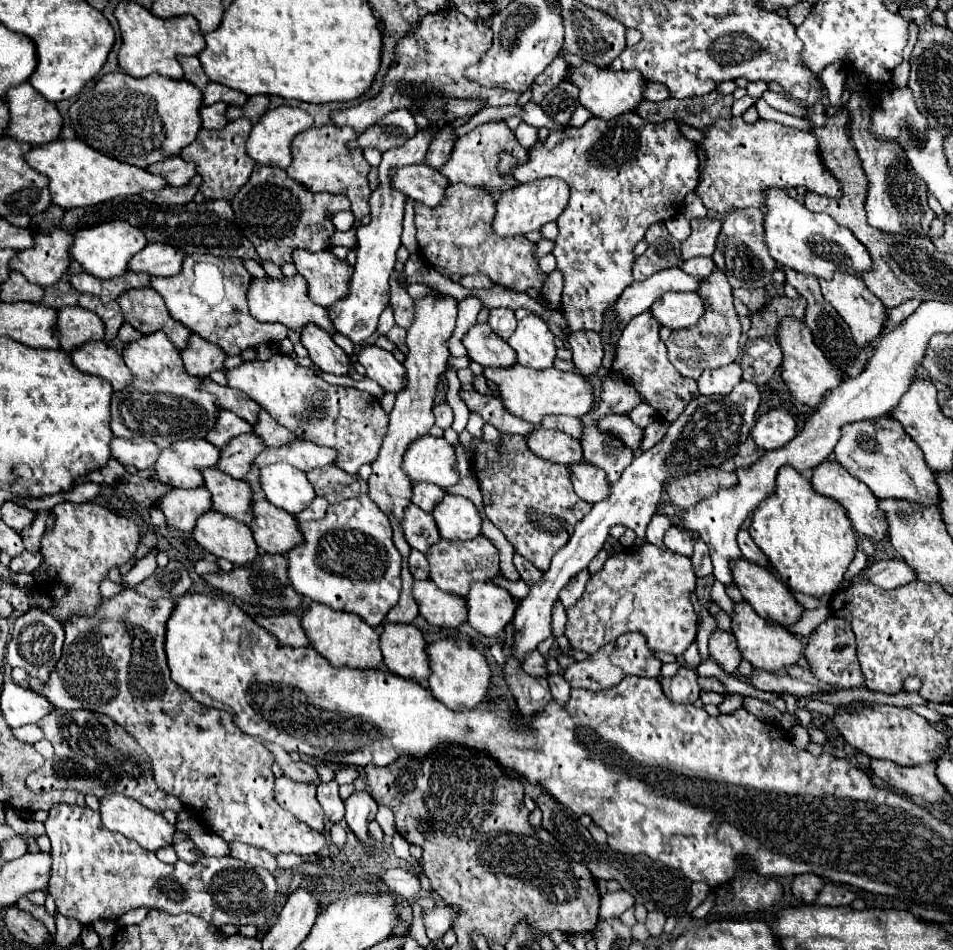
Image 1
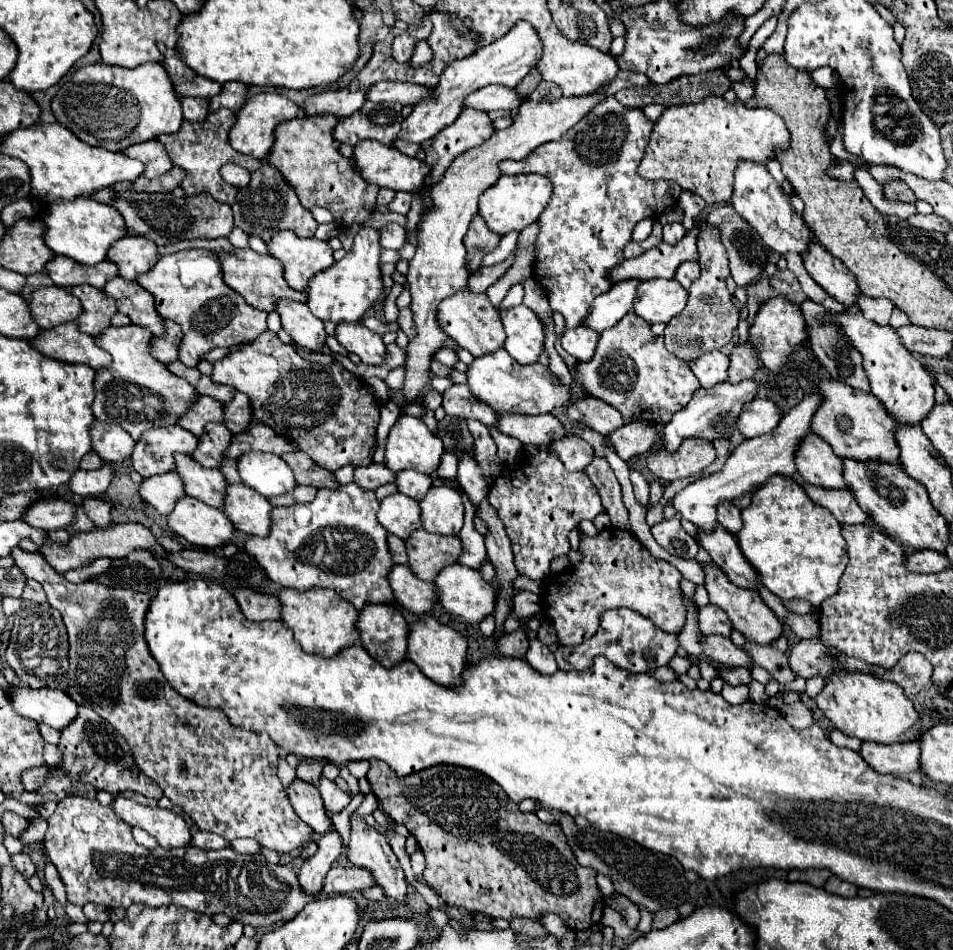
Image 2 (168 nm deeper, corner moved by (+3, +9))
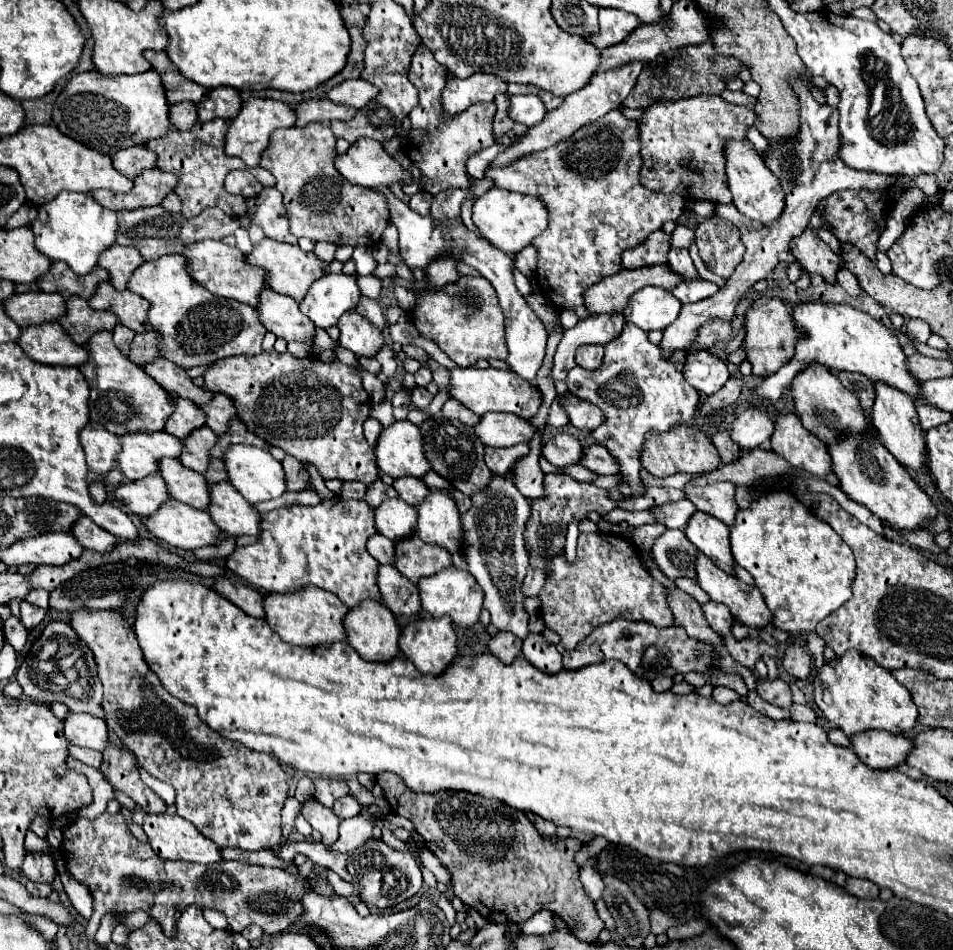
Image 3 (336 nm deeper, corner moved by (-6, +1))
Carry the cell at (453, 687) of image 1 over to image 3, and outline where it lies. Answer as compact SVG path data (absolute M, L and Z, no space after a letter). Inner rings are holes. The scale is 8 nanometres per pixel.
M442 616L408 622L400 632L398 648L422 674L440 674L456 658L452 620Z

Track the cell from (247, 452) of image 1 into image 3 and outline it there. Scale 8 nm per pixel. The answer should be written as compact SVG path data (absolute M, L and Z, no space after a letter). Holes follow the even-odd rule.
M202 426L198 430L192 430L184 438L184 450L180 454L182 466L194 470L194 472L204 472L208 466L208 456L210 456L210 446L214 446L214 440L218 436L208 430L208 426Z

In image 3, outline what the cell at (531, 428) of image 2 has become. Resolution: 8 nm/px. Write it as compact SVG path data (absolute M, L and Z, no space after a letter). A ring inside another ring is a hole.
M482 414L480 422L474 426L474 434L484 446L508 448L520 442L528 442L534 436L534 428L514 414Z

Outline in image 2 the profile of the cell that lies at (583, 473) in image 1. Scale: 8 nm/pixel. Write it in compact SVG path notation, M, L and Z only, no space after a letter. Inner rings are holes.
M565 436L561 442L551 442L549 448L551 454L563 462L567 472L583 472L593 460L593 448L577 436Z

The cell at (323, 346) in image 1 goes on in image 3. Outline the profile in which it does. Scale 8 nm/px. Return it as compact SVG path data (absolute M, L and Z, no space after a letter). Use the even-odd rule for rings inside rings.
M264 288L260 292L256 314L268 332L284 338L286 342L314 340L314 332L316 332L314 324L300 312L298 302L290 296Z

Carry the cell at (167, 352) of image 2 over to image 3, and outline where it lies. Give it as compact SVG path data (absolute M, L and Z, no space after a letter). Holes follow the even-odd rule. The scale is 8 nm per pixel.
M144 324L144 332L136 334L132 344L130 344L130 360L134 364L142 364L142 362L150 362L154 358L158 358L158 334L154 334L150 324Z

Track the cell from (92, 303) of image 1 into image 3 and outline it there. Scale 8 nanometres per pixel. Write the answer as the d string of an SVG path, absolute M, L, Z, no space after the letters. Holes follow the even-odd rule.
M68 298L66 312L58 318L58 324L70 334L70 338L76 344L84 346L92 334L96 334L100 330L112 330L118 324L118 320L108 310L106 312L90 310L88 302L82 298Z

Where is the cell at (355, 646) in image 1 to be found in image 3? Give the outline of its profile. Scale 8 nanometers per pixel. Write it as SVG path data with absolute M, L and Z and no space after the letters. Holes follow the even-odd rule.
M304 586L294 592L266 594L262 598L262 606L264 606L264 620L270 624L272 632L276 632L288 644L314 648L320 644L340 642L346 636L342 626L342 614L346 614L348 608L334 594L322 588Z

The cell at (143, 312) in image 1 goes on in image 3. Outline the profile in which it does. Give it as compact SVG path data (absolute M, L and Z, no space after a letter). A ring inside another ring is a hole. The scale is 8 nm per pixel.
M100 282L98 290L94 292L94 296L88 302L90 302L90 308L94 308L94 310L114 312L118 322L134 332L142 330L142 324L146 322L148 302L130 290L118 292L108 282Z

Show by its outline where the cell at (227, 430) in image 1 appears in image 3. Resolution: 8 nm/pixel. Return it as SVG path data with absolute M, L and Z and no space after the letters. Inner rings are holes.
M174 398L172 404L174 404L174 412L168 416L164 424L164 432L182 440L186 438L186 434L190 434L190 430L204 426L206 418L202 418L202 412L194 402L188 402L184 398Z

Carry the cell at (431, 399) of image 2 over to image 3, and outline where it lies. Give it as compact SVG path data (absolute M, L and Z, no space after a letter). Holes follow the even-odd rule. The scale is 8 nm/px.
M414 388L412 390L412 402L418 406L418 408L426 408L430 402L432 402L432 394L426 390L426 388Z

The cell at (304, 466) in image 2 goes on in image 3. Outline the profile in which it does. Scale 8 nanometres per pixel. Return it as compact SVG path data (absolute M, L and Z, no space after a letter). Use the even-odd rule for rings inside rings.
M286 456L286 458L282 460L282 466L284 466L286 488L288 488L288 490L308 488L310 476L308 476L308 472L304 470L304 466L300 464L300 460L296 460L296 458L292 458L292 456Z

